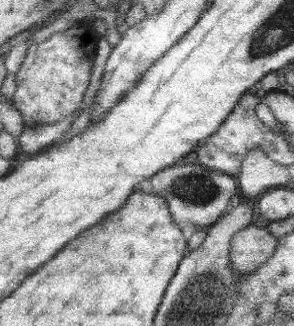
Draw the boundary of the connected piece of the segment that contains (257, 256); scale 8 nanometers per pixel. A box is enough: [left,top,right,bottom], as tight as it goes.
[230,223,277,274]

